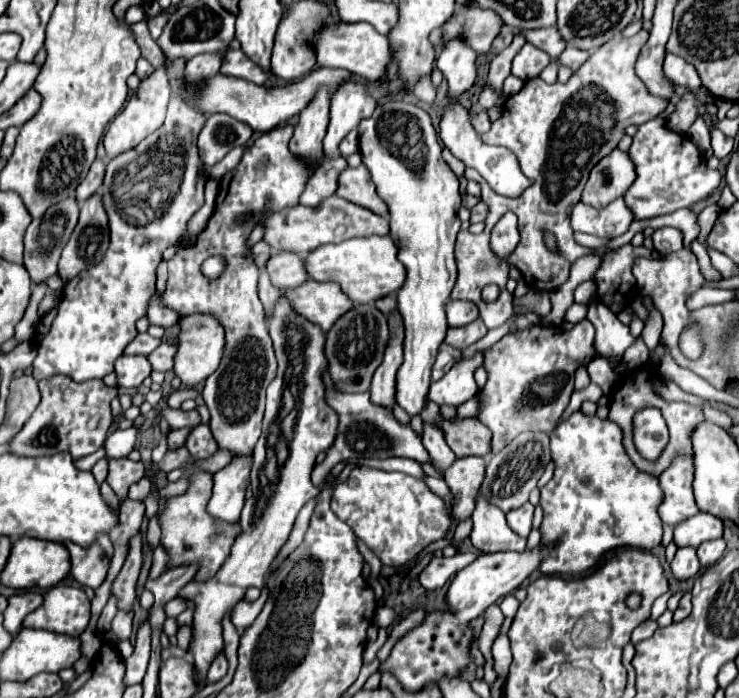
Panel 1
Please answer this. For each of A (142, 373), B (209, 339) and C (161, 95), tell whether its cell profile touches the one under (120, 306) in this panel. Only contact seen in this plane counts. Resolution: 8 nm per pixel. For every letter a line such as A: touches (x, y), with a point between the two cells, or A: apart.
A: touches (115, 360)
B: apart
C: touches (121, 154)

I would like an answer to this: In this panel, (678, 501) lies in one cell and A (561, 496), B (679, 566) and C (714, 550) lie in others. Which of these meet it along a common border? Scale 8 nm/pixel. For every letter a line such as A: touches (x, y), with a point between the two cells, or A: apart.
A: touches (661, 500)
B: apart
C: apart

